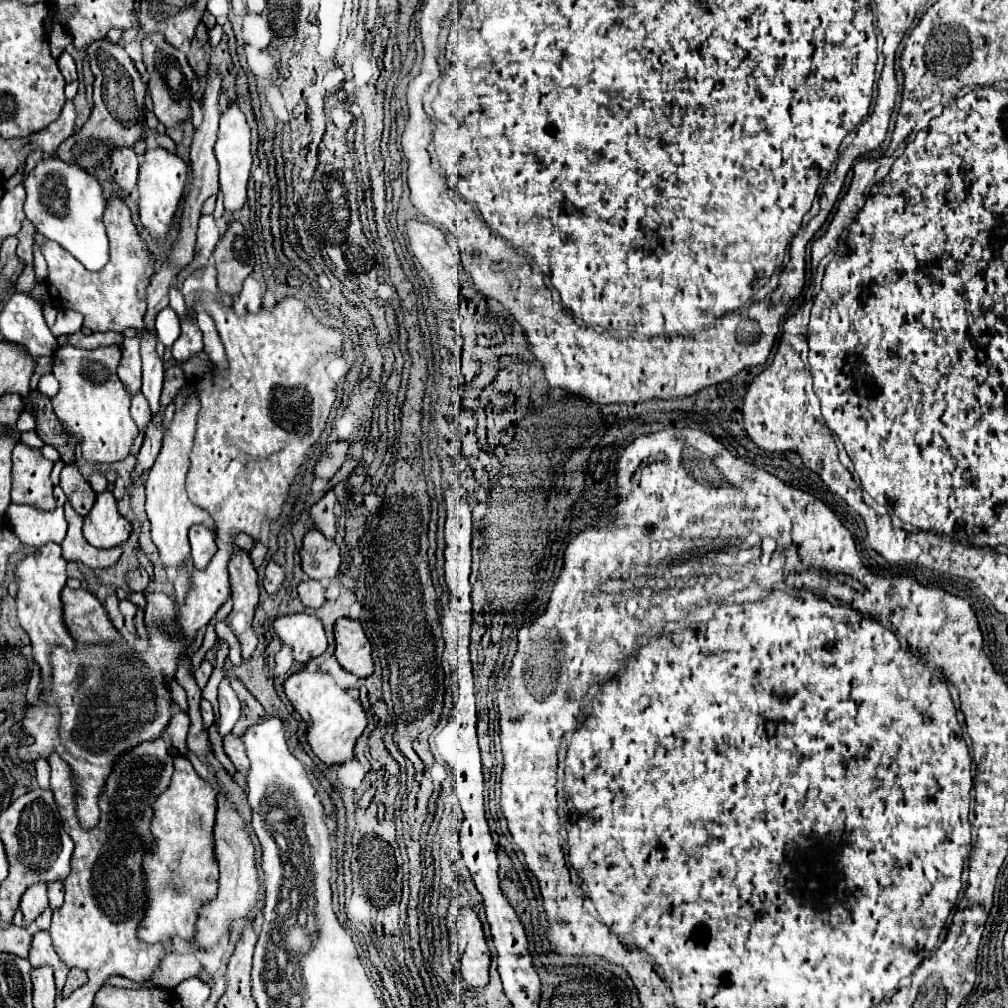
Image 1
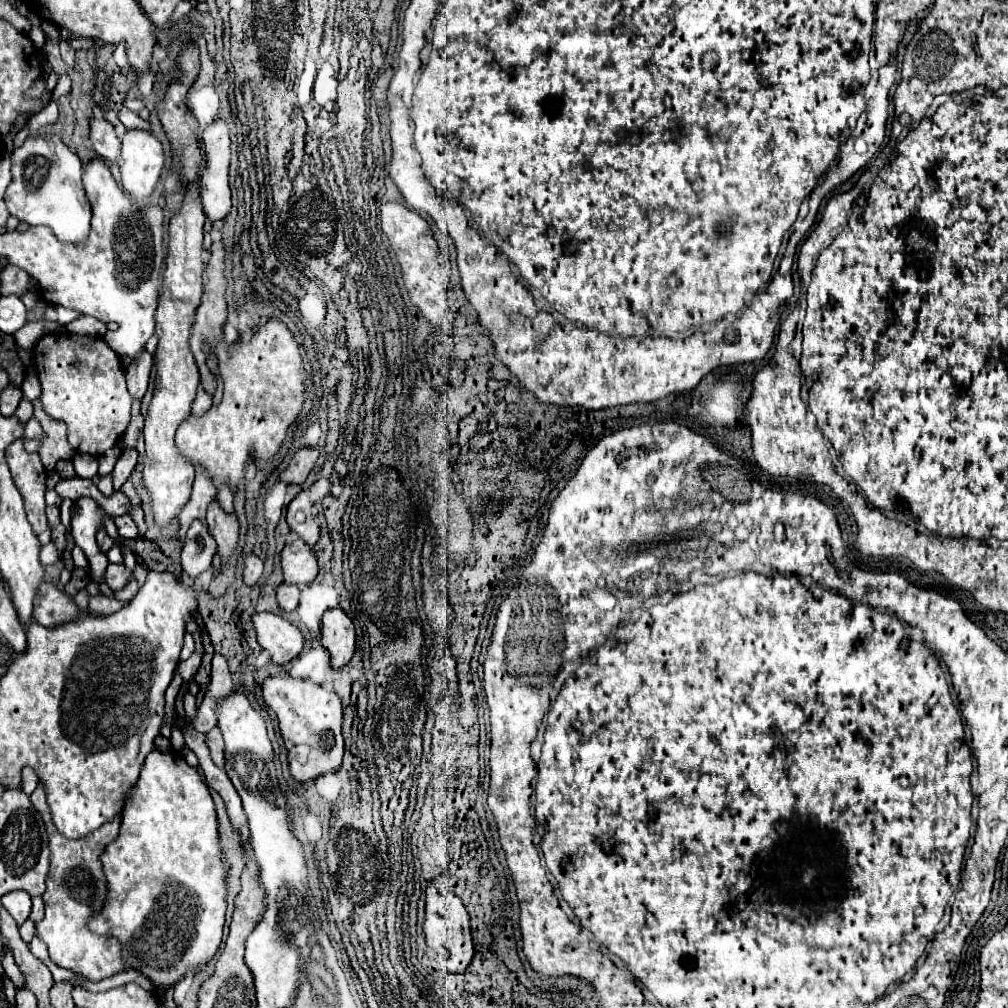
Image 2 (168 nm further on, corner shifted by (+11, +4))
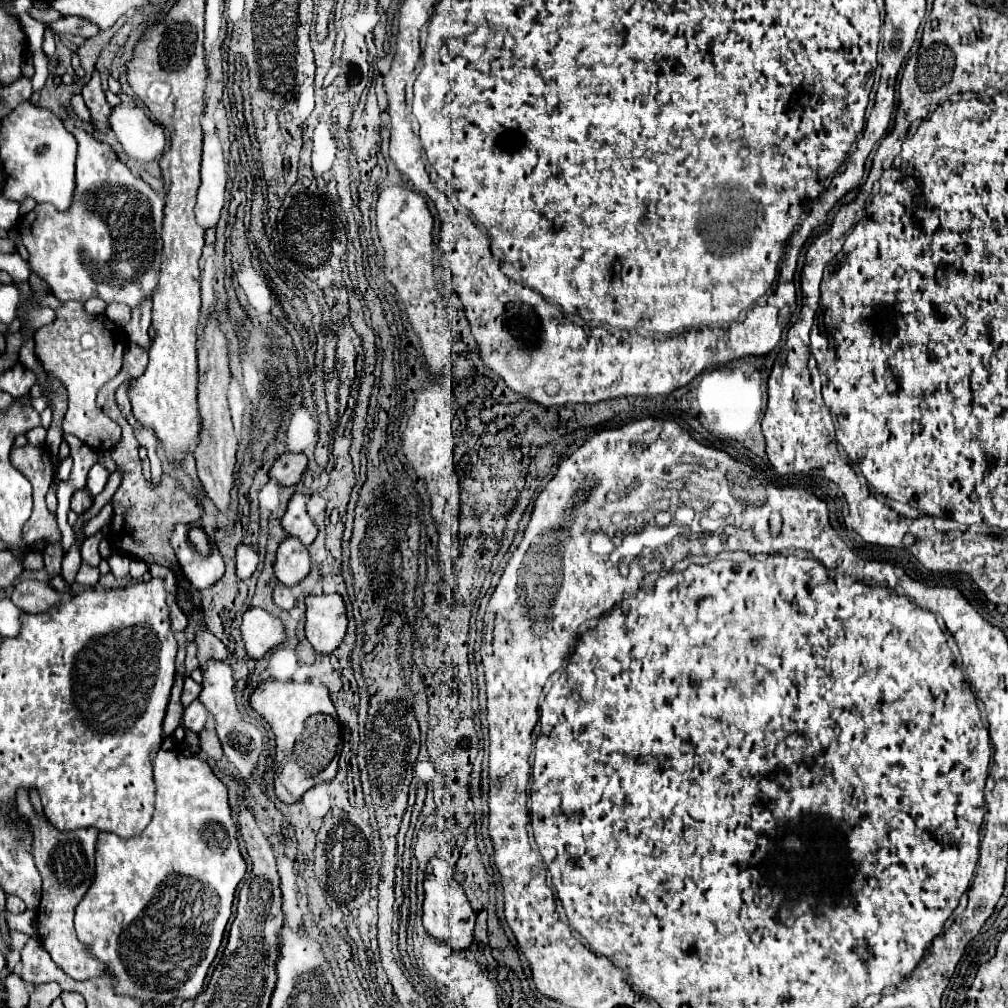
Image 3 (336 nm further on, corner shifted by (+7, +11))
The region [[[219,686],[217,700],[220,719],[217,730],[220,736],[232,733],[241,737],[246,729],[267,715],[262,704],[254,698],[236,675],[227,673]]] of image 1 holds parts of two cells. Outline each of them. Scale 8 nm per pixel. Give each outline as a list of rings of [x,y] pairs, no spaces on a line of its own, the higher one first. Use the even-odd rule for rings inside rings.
[[[231,674],[227,675],[222,679],[221,684],[219,685],[218,690],[218,703],[220,716],[218,720],[217,730],[220,733],[220,736],[226,736],[226,734],[231,733],[232,729],[241,714],[241,704],[238,701],[238,697],[234,690],[230,687]]]
[[[231,674],[230,683],[231,689],[234,690],[241,704],[240,718],[234,725],[231,733],[241,737],[246,729],[264,719],[267,713],[264,711],[262,704],[254,698],[253,694],[246,689],[246,686],[244,686],[243,682],[236,675]]]

